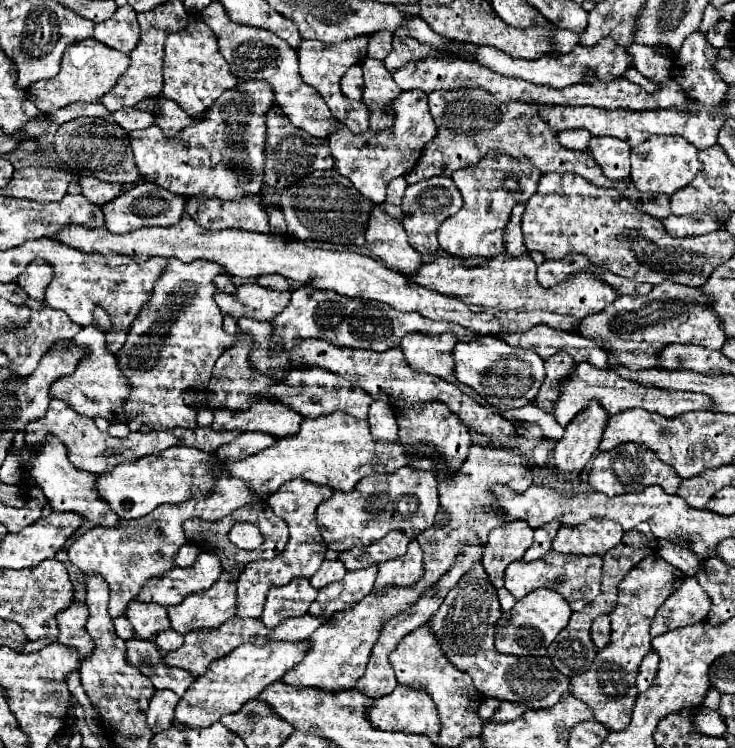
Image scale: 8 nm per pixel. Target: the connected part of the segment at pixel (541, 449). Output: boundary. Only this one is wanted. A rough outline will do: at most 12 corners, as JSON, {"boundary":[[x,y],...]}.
{"boundary":[[543,438],[533,448],[533,462],[547,466],[557,440]]}

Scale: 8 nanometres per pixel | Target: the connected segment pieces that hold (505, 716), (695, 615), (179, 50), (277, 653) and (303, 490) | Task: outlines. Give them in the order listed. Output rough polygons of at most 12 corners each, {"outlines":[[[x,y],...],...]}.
{"outlines":[[[501,702],[495,720],[515,720],[527,706]],[[695,576],[657,610],[651,636],[707,618],[711,600]],[[199,18],[165,40],[163,96],[203,114],[239,80]],[[243,644],[211,662],[175,720],[209,726],[281,680],[311,648]],[[291,482],[267,504],[289,542],[237,580],[237,616],[259,618],[271,586],[311,578],[327,546],[315,510],[331,486]]]}

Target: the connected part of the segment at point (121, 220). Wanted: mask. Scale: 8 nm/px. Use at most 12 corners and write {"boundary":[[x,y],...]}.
{"boundary":[[139,182],[103,206],[113,234],[181,220],[185,196]]}

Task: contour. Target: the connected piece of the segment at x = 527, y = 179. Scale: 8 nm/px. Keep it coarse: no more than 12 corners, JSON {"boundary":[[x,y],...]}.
{"boundary":[[489,152],[453,172],[463,208],[439,230],[453,256],[503,252],[511,208],[537,190],[527,160]]}

